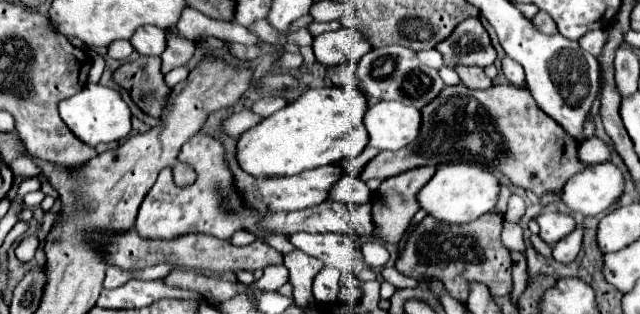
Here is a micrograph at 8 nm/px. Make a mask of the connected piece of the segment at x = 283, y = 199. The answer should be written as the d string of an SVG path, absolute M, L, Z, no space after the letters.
M326 165L292 177L262 179L256 183L258 197L270 211L296 211L322 203L330 187L342 177L342 169Z

